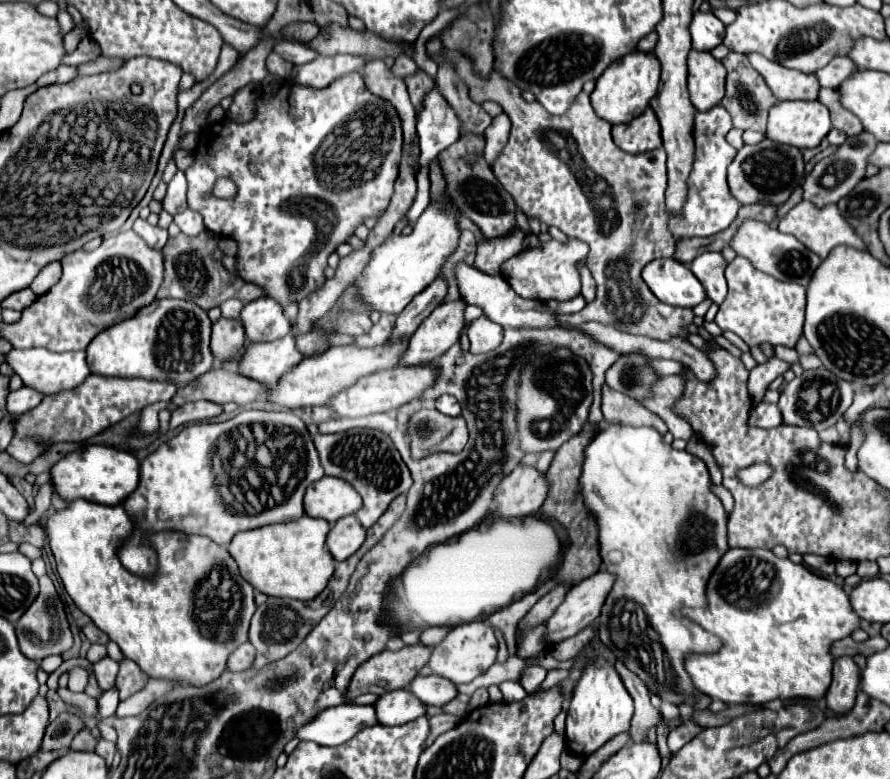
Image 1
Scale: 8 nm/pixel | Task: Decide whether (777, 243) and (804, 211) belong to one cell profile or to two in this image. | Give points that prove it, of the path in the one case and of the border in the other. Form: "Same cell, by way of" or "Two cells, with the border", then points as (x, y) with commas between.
Two cells, with the border (776, 227), (783, 234), (795, 236), (797, 240), (801, 241), (801, 244), (804, 244), (811, 252), (815, 252), (822, 259)

